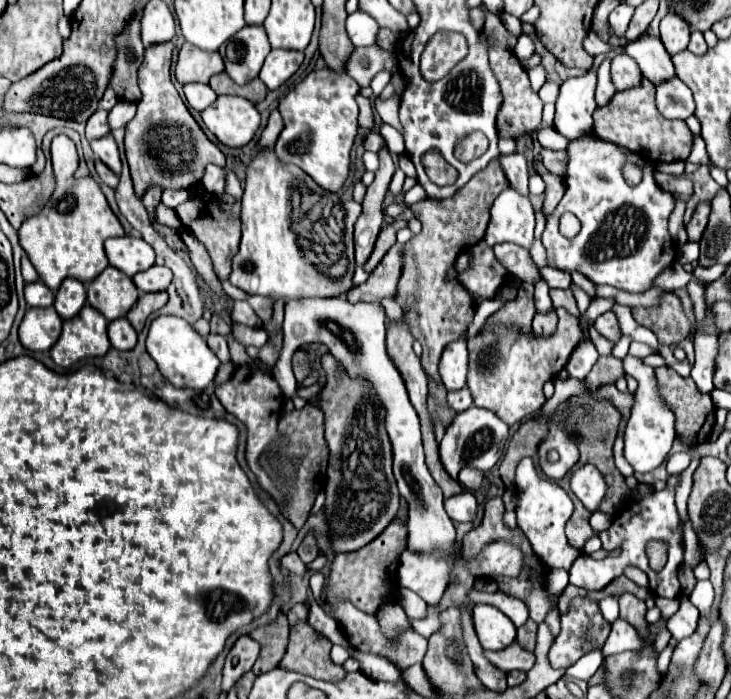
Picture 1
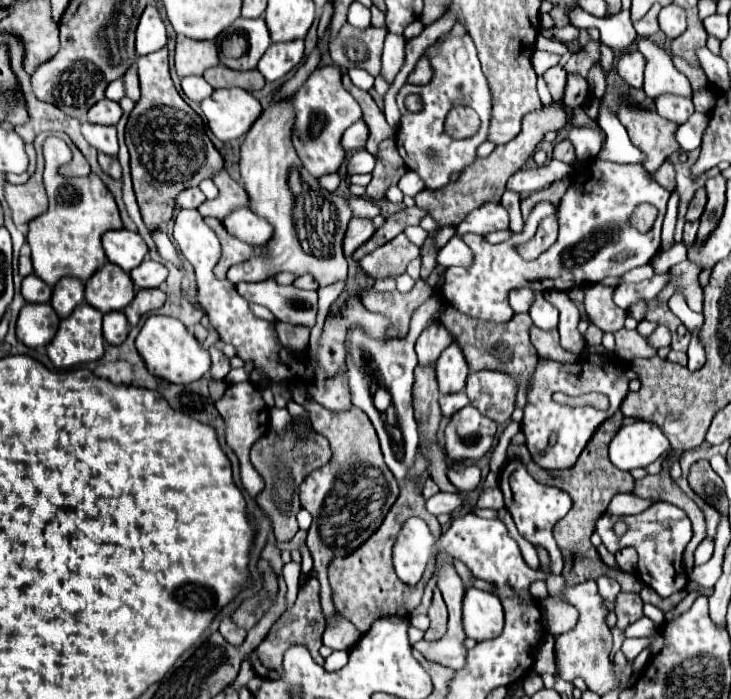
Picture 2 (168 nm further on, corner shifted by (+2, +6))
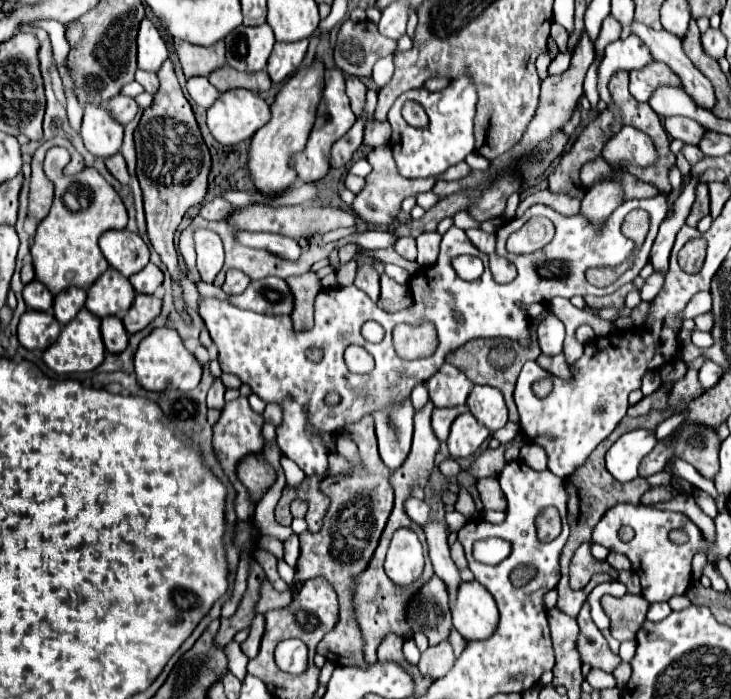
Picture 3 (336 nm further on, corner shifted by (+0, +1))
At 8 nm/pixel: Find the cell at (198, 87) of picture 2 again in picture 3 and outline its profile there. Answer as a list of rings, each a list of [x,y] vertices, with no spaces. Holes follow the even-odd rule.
[[[192,77],[192,79],[188,79],[186,89],[188,89],[190,97],[192,97],[200,107],[206,107],[206,109],[208,109],[208,107],[218,99],[218,95],[220,95],[220,91],[218,91],[214,85],[210,85],[210,81],[208,81],[206,77]]]

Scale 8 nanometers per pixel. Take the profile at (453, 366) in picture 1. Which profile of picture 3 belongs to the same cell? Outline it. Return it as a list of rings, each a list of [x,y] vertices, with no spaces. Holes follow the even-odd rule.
[[[444,363],[440,371],[428,379],[426,385],[428,385],[430,401],[434,403],[434,407],[464,405],[470,389],[474,387],[474,383],[450,363]]]

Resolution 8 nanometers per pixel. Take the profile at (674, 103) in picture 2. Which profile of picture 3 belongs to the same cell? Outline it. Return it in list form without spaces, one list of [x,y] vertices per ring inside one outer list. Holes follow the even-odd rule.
[[[668,117],[664,121],[664,127],[674,139],[680,139],[686,145],[698,145],[702,141],[702,135],[706,133],[704,127],[688,117]]]

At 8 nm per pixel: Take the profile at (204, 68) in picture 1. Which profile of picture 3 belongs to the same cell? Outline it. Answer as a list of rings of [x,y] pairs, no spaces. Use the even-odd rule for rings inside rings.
[[[174,39],[174,49],[178,53],[178,59],[182,63],[186,77],[198,77],[198,75],[210,75],[214,69],[224,67],[224,43],[216,43],[210,47],[198,47],[182,39]]]

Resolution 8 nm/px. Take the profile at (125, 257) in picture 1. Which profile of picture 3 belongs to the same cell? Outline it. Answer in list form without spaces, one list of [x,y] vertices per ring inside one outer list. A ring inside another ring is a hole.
[[[112,229],[100,237],[98,245],[110,267],[126,277],[138,273],[148,265],[150,251],[138,233],[132,233],[128,229]]]

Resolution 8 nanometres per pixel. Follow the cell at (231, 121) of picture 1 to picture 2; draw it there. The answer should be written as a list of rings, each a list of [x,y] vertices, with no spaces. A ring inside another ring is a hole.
[[[220,88],[202,102],[202,112],[212,134],[222,142],[230,142],[252,128],[262,108],[260,102],[242,88]]]

